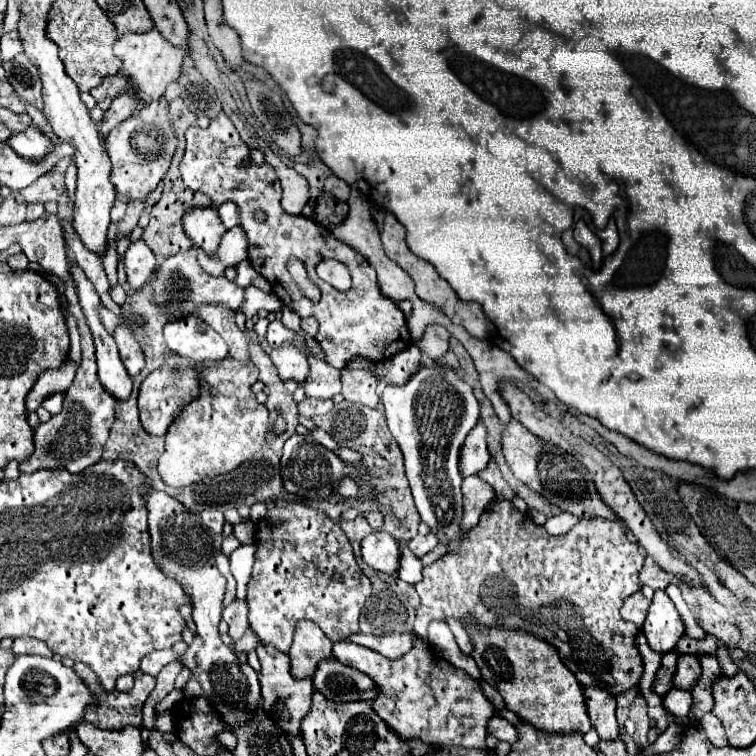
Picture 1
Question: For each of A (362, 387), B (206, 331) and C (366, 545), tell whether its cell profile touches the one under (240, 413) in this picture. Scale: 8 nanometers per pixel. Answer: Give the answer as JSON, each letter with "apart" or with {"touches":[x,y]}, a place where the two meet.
{"A":"apart","B":{"touches":[213,360]},"C":"apart"}

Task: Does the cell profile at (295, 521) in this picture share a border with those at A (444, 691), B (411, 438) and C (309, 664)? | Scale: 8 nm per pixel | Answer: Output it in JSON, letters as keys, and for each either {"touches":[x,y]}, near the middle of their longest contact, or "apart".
{"A":{"touches":[341,640]},"B":"apart","C":{"touches":[316,624]}}

